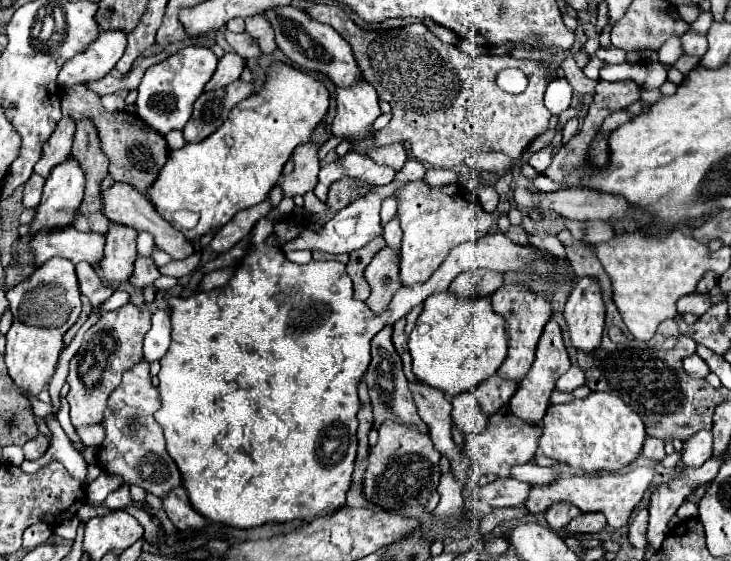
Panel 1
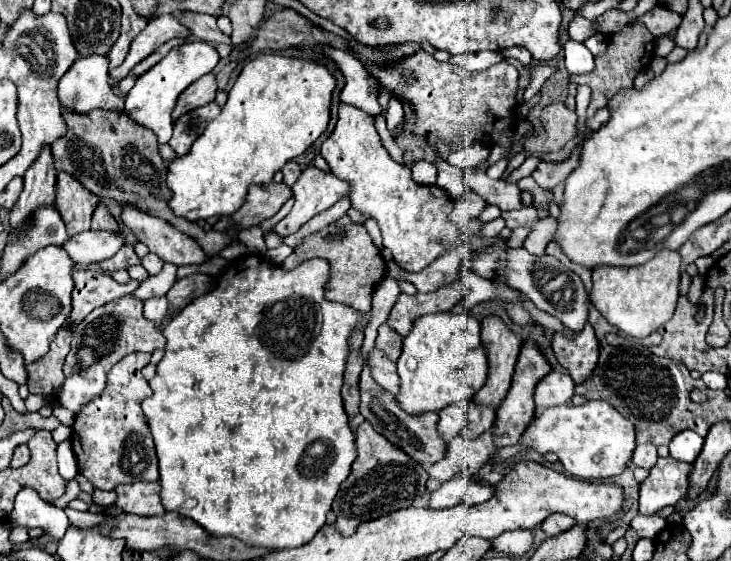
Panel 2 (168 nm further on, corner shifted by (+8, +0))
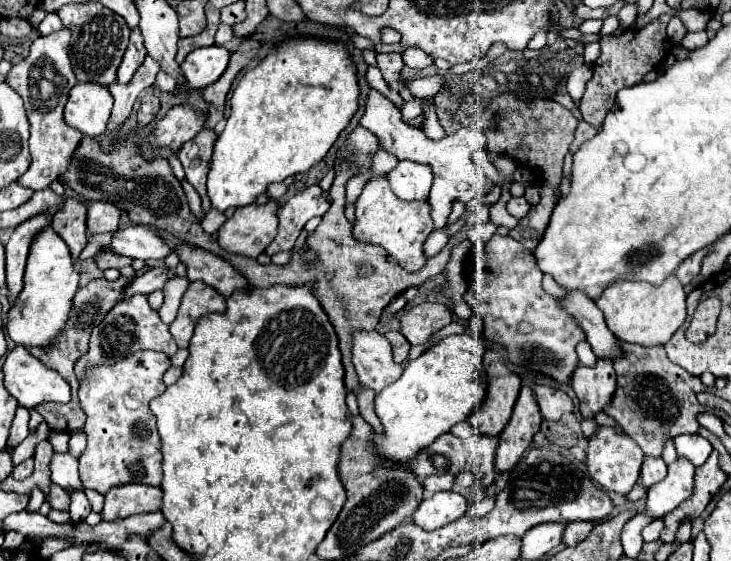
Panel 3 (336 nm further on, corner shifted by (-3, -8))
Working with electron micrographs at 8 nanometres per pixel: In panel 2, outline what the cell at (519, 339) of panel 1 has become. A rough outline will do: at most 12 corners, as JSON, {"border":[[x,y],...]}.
{"border":[[482,321],[488,379],[474,403],[496,409],[510,389],[520,339]]}

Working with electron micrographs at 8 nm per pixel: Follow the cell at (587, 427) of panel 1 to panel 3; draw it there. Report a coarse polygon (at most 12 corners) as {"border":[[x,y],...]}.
{"border":[[619,427],[587,437],[587,471],[605,491],[629,493],[643,451]]}

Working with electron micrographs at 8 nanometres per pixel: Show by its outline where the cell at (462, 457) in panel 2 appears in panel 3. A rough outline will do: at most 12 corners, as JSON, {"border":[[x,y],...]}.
{"border":[[431,475],[423,481],[425,493],[449,491],[457,475]]}

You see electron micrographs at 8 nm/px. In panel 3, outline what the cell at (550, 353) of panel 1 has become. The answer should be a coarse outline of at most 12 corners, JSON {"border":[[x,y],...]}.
{"border":[[521,387],[499,435],[495,467],[507,473],[539,431],[533,389]]}

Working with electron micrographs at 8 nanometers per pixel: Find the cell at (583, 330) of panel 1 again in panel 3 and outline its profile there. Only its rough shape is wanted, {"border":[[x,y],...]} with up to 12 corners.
{"border":[[609,357],[577,365],[571,385],[583,417],[595,417],[615,393]]}

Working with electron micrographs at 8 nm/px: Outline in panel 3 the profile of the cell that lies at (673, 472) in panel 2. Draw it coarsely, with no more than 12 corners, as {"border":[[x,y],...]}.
{"border":[[687,459],[669,465],[649,487],[645,513],[661,519],[693,493],[695,467]]}

